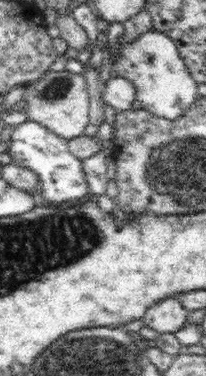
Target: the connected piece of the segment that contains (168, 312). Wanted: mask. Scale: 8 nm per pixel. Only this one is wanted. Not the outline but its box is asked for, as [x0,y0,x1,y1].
[143,297,189,333]

